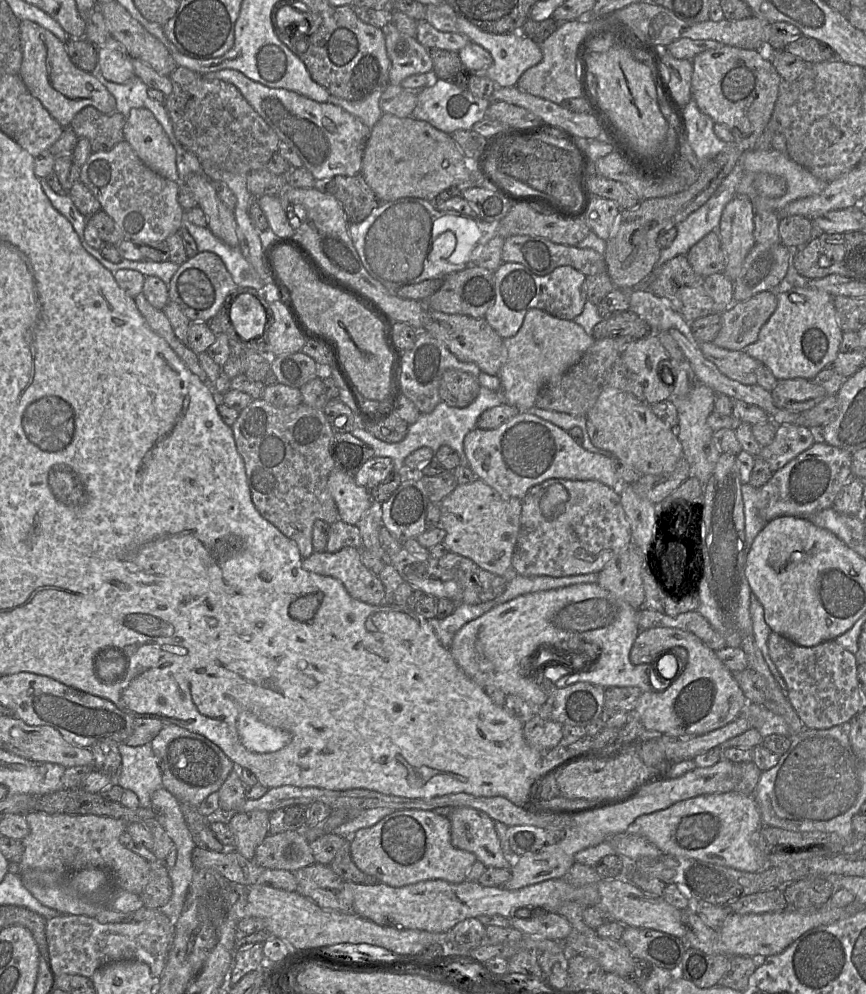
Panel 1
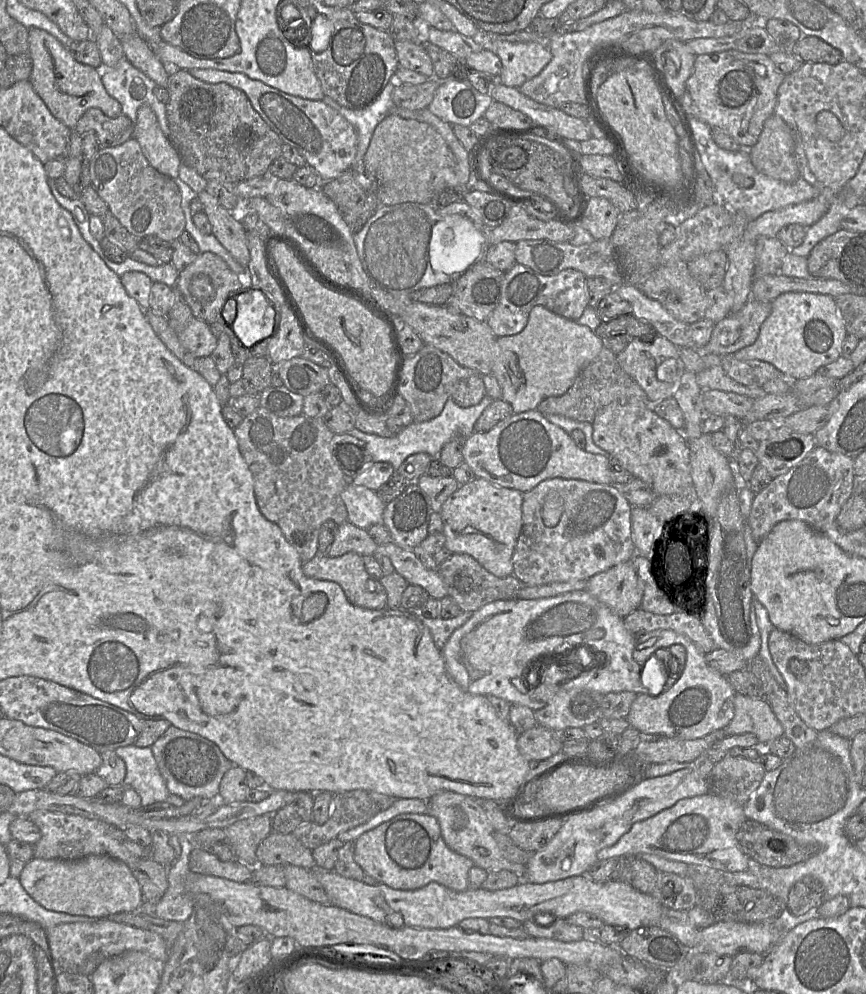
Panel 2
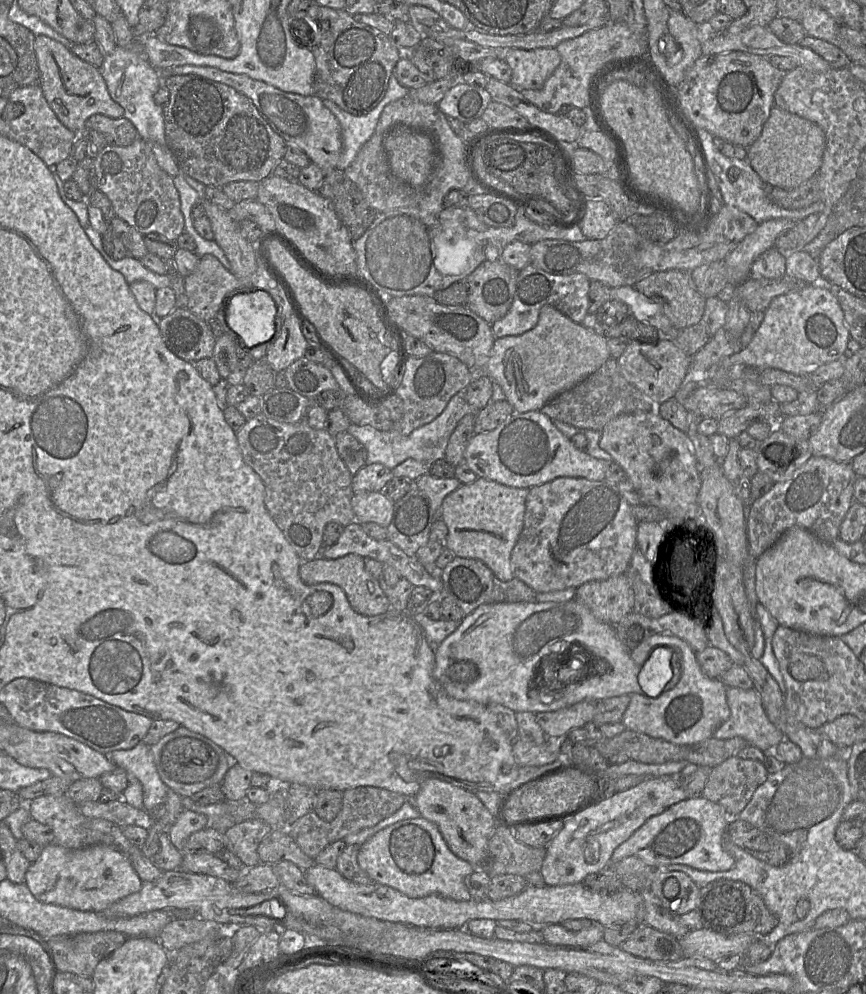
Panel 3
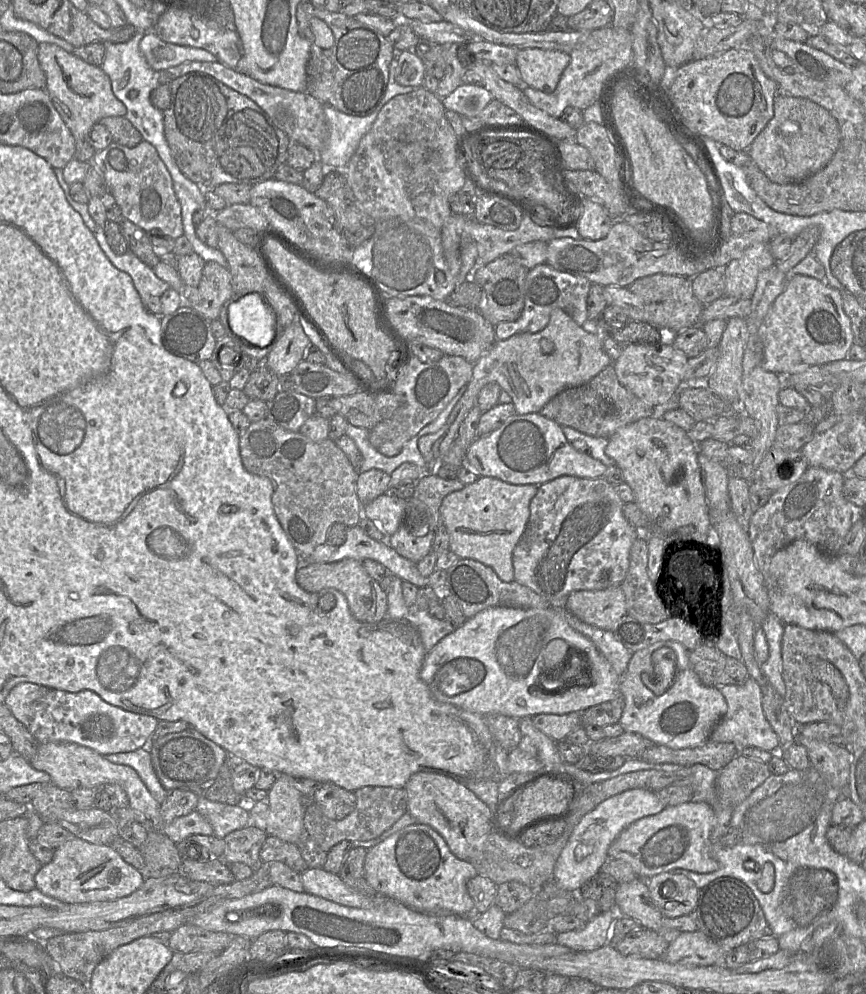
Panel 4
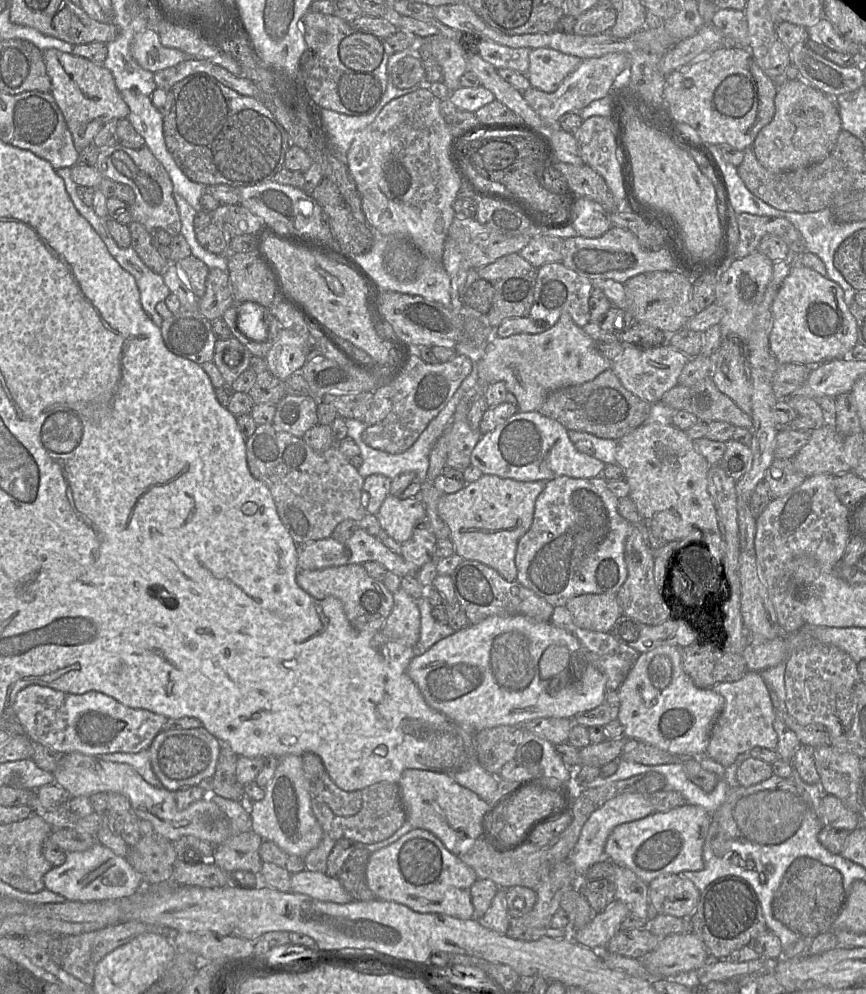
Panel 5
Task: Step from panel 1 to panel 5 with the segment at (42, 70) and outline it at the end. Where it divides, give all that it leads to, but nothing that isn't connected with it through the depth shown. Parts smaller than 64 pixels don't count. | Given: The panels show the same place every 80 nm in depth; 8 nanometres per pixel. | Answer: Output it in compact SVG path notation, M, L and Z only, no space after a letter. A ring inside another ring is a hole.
M47 49L42 56L51 80L50 94L63 114L78 153L93 144L95 135L105 123L128 118L129 107L117 90L111 72L104 66L58 49Z

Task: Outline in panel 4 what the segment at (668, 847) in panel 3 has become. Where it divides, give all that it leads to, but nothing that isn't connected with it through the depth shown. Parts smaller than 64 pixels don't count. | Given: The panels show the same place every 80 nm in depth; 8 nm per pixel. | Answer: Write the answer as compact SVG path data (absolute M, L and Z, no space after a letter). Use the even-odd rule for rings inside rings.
M704 801L666 806L661 812L638 819L626 827L611 843L608 857L629 863L638 877L645 880L678 868L697 873L714 872L719 868L711 855L710 834L714 820L713 807Z

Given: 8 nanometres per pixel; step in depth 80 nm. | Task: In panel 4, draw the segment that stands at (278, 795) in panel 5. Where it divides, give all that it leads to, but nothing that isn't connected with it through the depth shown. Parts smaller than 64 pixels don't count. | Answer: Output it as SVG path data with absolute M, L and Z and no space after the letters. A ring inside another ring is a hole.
M280 774L268 790L268 796L256 803L247 804L250 824L263 830L268 836L298 844L304 830L306 806L295 787L297 779Z

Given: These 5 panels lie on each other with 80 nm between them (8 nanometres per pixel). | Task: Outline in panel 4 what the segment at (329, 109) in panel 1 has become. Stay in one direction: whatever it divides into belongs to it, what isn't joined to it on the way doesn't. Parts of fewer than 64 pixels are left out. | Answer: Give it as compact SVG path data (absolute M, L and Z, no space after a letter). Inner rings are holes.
M218 61L185 62L158 72L158 80L160 84L169 84L174 79L190 72L208 74L229 88L250 98L288 136L292 143L301 144L315 154L319 154L325 147L328 140L328 124L324 115L323 105L307 92L295 92L261 83L249 75L229 68Z

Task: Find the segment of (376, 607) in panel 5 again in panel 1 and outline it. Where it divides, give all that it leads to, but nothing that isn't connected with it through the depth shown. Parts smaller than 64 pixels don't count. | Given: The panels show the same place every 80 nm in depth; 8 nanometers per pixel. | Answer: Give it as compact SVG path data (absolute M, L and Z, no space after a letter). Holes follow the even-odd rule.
M347 546L334 553L313 551L301 565L307 571L338 579L349 595L361 602L370 605L386 602L384 585L363 564L360 549Z

